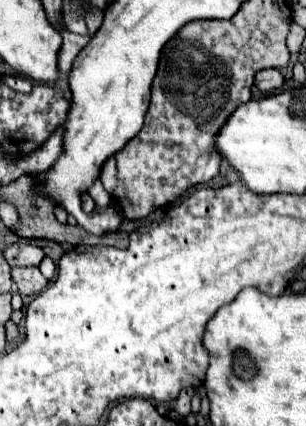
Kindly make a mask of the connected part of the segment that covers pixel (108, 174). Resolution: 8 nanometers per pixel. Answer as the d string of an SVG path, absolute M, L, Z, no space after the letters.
M114 158L106 160L106 164L102 166L100 180L102 180L104 190L106 190L108 194L112 194L112 192L114 192L114 188L116 188L116 162L114 162Z

